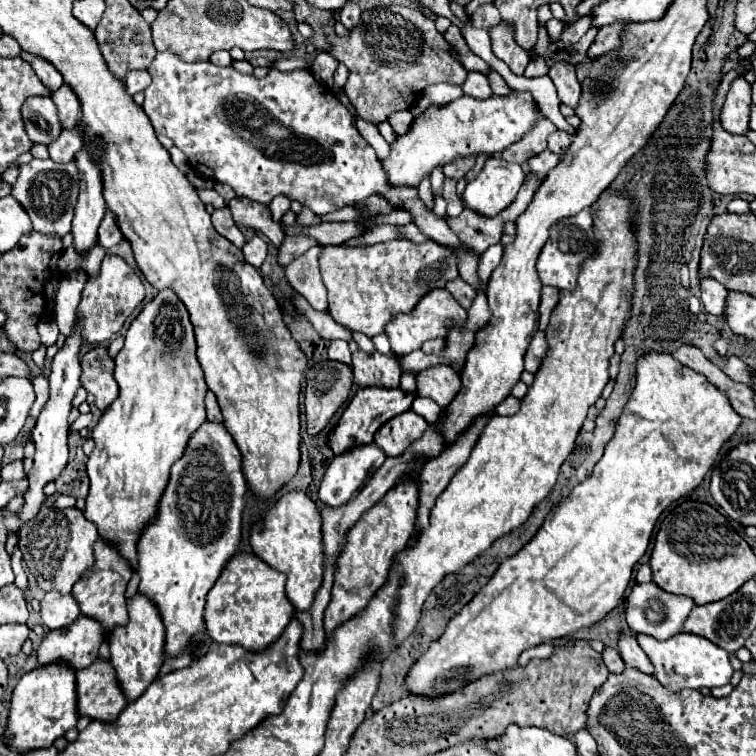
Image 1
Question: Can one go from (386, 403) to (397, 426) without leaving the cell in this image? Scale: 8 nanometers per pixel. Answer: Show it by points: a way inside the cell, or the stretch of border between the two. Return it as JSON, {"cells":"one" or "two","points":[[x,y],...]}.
{"cells":"two","points":[[373,442],[376,431],[386,421],[411,410]]}

